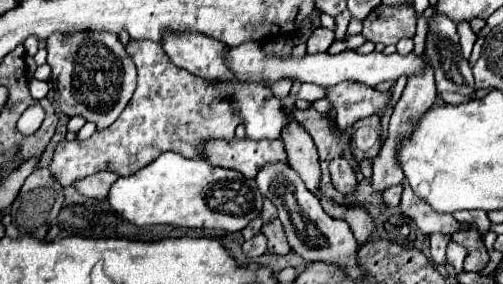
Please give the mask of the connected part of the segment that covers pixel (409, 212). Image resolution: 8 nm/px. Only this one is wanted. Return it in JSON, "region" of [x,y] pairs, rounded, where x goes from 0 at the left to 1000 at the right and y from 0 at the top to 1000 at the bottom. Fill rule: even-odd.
{"region":[[[803,637],[803,680],[799,680],[799,708],[795,708],[795,743],[815,764],[831,806],[839,806],[847,827],[855,820],[887,820],[899,827],[911,806],[922,806],[930,792],[911,785],[899,757],[887,750],[863,750],[855,736],[855,722],[847,722],[835,694],[823,687],[823,673],[815,665],[815,651]]]}

